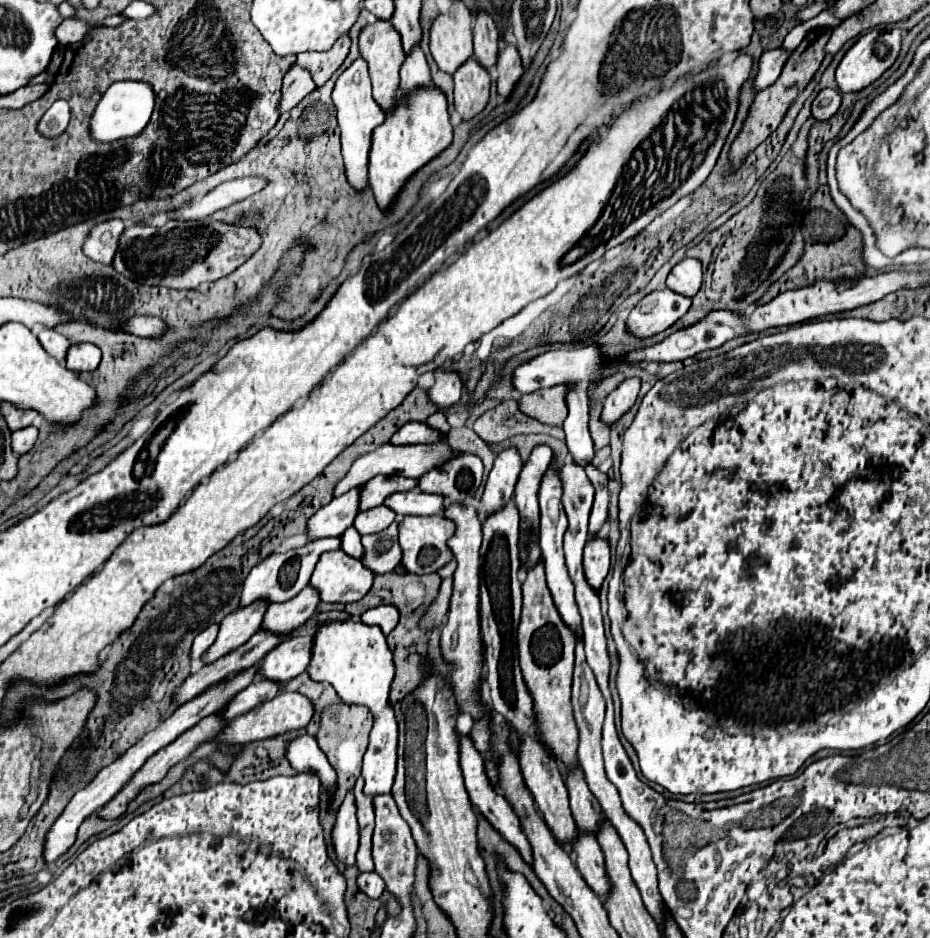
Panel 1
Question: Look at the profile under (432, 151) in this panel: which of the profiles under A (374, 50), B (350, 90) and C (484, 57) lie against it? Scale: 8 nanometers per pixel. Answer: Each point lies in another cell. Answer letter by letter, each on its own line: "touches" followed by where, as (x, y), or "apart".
A: touches (394, 107)
B: touches (370, 149)
C: apart

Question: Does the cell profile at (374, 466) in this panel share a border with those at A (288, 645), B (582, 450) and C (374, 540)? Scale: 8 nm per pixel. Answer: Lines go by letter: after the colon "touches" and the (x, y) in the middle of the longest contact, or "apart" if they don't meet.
A: apart
B: apart
C: apart

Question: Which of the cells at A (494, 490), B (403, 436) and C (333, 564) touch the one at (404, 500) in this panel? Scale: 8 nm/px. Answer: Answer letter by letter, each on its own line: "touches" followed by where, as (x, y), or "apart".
A: apart
B: apart
C: apart

